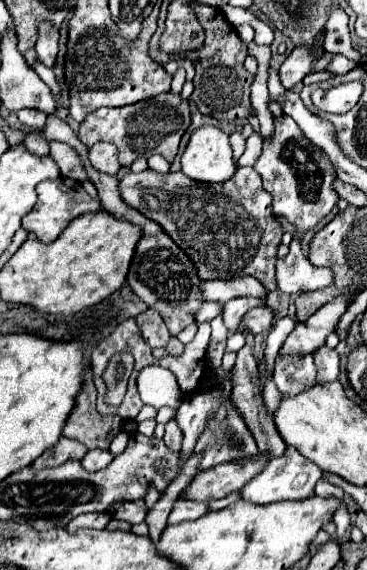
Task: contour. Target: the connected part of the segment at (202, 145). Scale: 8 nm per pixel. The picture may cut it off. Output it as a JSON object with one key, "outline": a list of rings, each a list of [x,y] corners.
{"outline":[[[199,126],[181,154],[181,170],[191,180],[223,182],[235,174],[235,168],[229,134],[217,126]]]}

